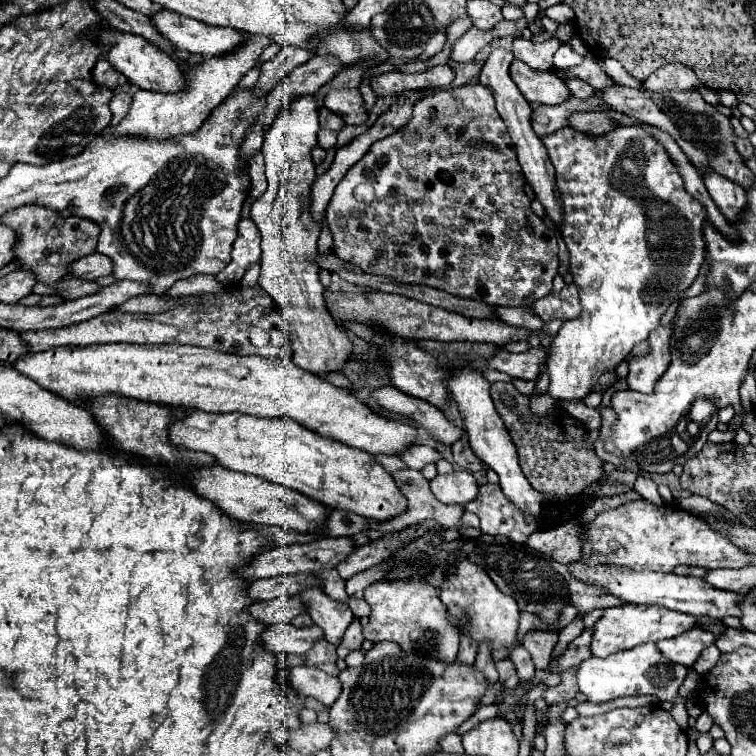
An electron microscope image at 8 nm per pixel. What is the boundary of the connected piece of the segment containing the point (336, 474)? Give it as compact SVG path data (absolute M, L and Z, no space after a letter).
M186 412L188 416L184 420L170 426L170 442L188 450L212 454L216 462L228 470L284 484L332 510L354 512L376 522L392 520L406 508L406 498L394 484L392 474L368 452L318 436L290 418L254 418L242 412Z

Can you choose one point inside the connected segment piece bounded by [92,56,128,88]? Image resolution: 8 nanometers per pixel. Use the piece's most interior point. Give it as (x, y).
(104, 73)

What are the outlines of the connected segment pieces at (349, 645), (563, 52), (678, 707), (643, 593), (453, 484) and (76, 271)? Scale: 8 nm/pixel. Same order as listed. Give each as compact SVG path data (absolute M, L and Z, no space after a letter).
M354 618L352 624L348 626L348 630L346 630L346 636L344 636L344 640L342 640L342 646L338 646L338 658L344 660L352 650L360 650L362 640L364 640L364 636L362 636L360 620Z
M562 44L562 46L556 50L556 54L554 54L554 66L558 66L558 68L572 68L572 66L576 66L576 64L580 64L580 62L582 62L582 56L576 54L576 52L570 48L570 44Z
M684 702L674 704L674 720L676 720L676 724L678 724L682 730L688 728L688 714L686 714L686 708L684 708Z
M572 562L568 566L568 572L586 582L586 584L598 584L598 588L606 588L606 592L618 596L622 602L630 602L630 604L660 604L666 606L670 610L678 610L696 618L708 616L708 618L726 618L726 616L736 616L740 618L742 612L738 608L738 600L742 600L740 594L736 592L726 592L726 590L718 590L712 588L710 584L706 584L702 578L690 578L690 576L676 576L676 574L662 574L662 572L630 572L624 568L590 568L584 566L580 562Z
M454 470L452 474L438 474L430 480L430 490L444 504L464 506L478 496L478 482L466 470Z
M94 252L94 254L84 256L82 260L76 260L74 264L70 264L68 272L76 278L82 278L82 280L96 280L100 276L112 274L112 262L106 256Z

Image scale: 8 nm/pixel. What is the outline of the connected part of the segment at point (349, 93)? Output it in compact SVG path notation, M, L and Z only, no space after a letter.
M330 90L324 98L324 106L352 126L360 126L368 120L368 110L358 90Z

